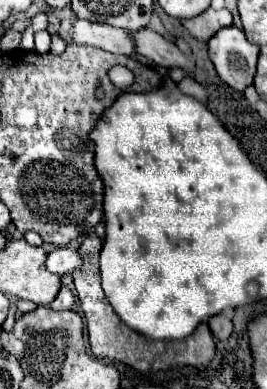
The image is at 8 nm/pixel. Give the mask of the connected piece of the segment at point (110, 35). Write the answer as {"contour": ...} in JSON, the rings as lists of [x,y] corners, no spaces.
{"contour":[[[76,19],[70,29],[70,39],[78,45],[94,45],[114,55],[134,55],[130,33],[126,29],[110,27],[106,23]]]}

